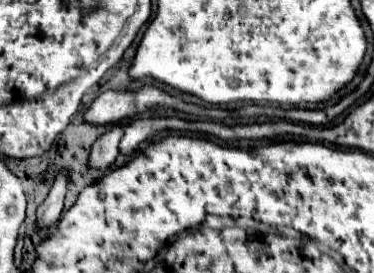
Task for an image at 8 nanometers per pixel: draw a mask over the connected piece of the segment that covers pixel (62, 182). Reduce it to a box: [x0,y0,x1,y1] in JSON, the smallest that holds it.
[37,169,69,227]

